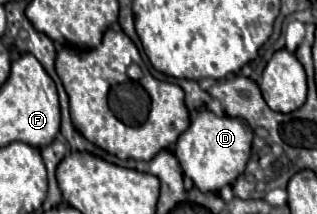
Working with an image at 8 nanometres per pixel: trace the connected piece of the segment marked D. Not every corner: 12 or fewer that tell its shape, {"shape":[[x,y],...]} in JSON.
{"shape":[[201,110],[175,144],[183,174],[219,192],[243,174],[253,132]]}

